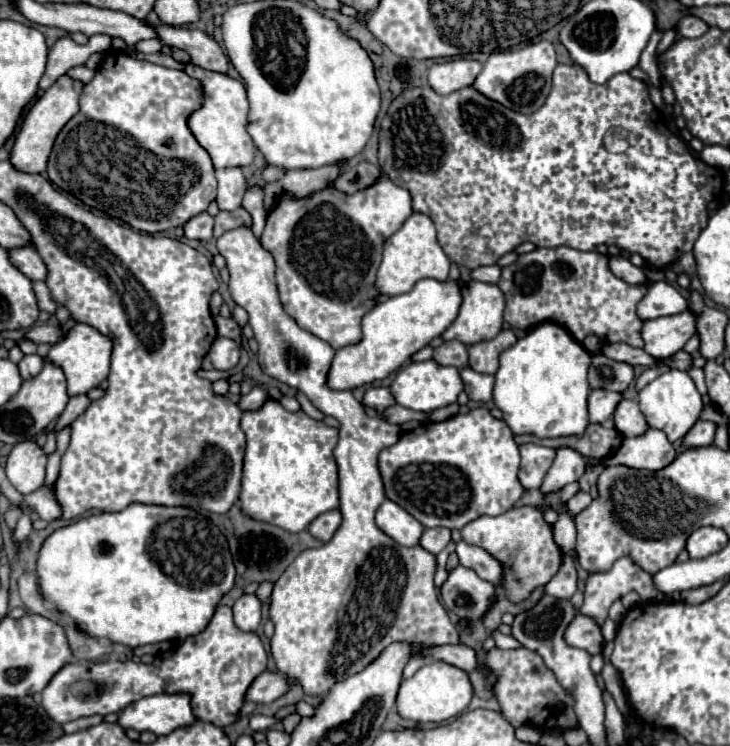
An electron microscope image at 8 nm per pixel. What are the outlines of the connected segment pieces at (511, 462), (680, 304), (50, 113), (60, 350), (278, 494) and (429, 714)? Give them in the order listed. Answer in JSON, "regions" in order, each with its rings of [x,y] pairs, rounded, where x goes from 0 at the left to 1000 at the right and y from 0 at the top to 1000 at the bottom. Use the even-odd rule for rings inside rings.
{"regions":[[[[651,546],[642,554],[634,556],[621,556],[604,567],[582,567],[577,572],[571,572],[568,578],[558,578],[549,583],[549,588],[538,597],[522,605],[519,610],[519,631],[525,637],[525,647],[527,647],[527,664],[530,669],[541,672],[544,677],[549,677],[558,688],[563,688],[579,706],[612,706],[612,709],[634,709],[642,698],[659,693],[659,690],[686,690],[692,685],[697,685],[711,666],[716,664],[716,650],[708,642],[708,631],[711,631],[711,597],[703,588],[700,575],[681,559],[673,556],[673,551],[667,546]]],[[[914,377],[892,379],[884,398],[873,409],[873,425],[881,430],[908,422],[930,422],[938,417],[938,398]]],[[[86,101],[48,135],[48,141],[32,157],[29,173],[21,181],[21,192],[18,192],[15,205],[12,205],[12,216],[21,227],[29,227],[32,232],[59,232],[62,229],[64,210],[70,205],[70,197],[73,197],[78,178],[108,149],[111,119],[114,119],[111,109],[100,109],[92,101]]],[[[103,433],[97,441],[92,441],[89,452],[70,465],[64,484],[81,489],[89,497],[92,527],[95,529],[111,529],[111,527],[119,527],[122,521],[133,519],[141,508],[147,508],[152,468],[155,468],[155,460],[152,460],[152,454],[147,449],[136,446],[125,436]]],[[[368,535],[352,551],[336,551],[330,575],[338,583],[327,664],[336,690],[379,704],[396,714],[410,714],[440,688],[464,680],[462,621],[456,613],[462,575],[426,562],[415,551],[399,554],[377,535]]],[[[588,886],[566,908],[549,916],[544,932],[544,956],[552,964],[563,964],[571,969],[607,969],[629,961],[640,950],[645,934],[648,918],[634,897],[626,897],[610,886]]]]}

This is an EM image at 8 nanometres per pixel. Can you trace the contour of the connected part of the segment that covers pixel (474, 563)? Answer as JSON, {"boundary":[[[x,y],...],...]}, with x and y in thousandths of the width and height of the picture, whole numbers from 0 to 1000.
{"boundary":[[[634,725],[626,728],[623,741],[629,747],[629,757],[637,757],[640,763],[648,763],[659,776],[675,782],[684,790],[686,757],[684,757],[681,749],[675,749],[659,733],[651,733],[651,731],[642,731],[642,728],[634,728]]]}

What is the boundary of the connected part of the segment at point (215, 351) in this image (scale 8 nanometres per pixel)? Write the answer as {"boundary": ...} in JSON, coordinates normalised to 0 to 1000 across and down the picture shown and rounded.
{"boundary":[[[297,452],[286,471],[286,481],[292,484],[292,492],[300,497],[319,495],[327,487],[327,476],[330,476],[327,462],[311,452]]]}

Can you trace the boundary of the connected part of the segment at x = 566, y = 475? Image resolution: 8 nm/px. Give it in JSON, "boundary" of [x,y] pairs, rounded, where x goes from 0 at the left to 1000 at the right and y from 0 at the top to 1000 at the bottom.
{"boundary":[[[763,602],[763,615],[758,618],[755,629],[747,637],[747,645],[741,647],[738,658],[741,664],[752,664],[760,658],[768,658],[774,650],[790,645],[801,631],[801,615],[785,605],[785,602]]]}

